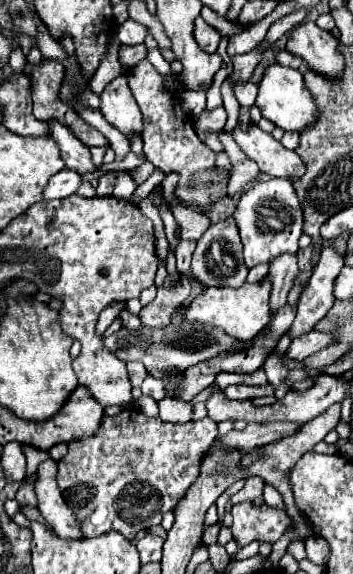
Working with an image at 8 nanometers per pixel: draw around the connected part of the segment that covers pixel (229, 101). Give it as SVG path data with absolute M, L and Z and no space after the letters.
M229 76L225 79L221 86L221 94L223 99L223 105L227 112L227 122L224 126L224 130L231 133L234 127L237 125L239 116L239 103L235 97L233 91L233 85Z

